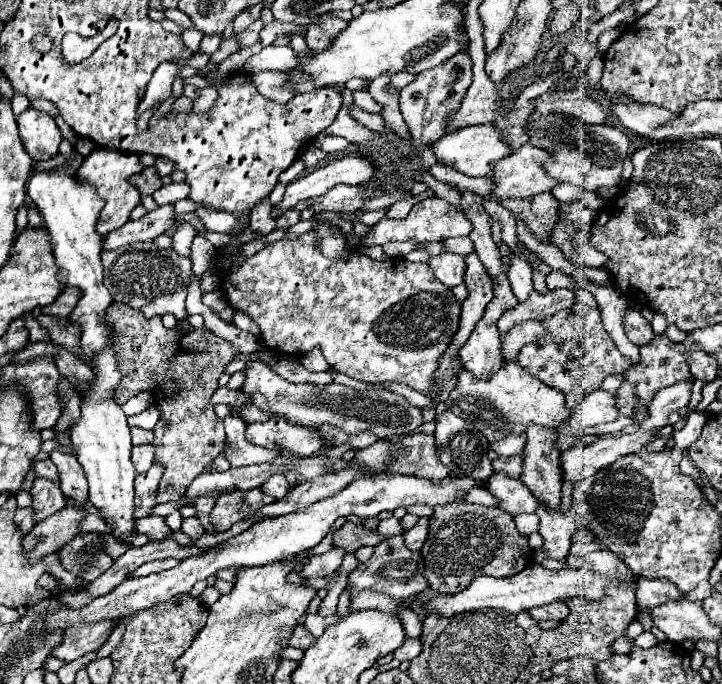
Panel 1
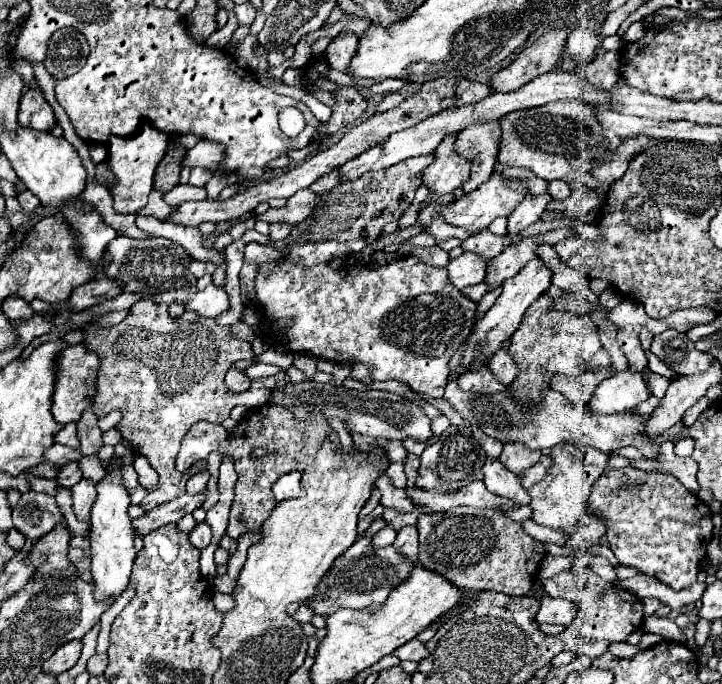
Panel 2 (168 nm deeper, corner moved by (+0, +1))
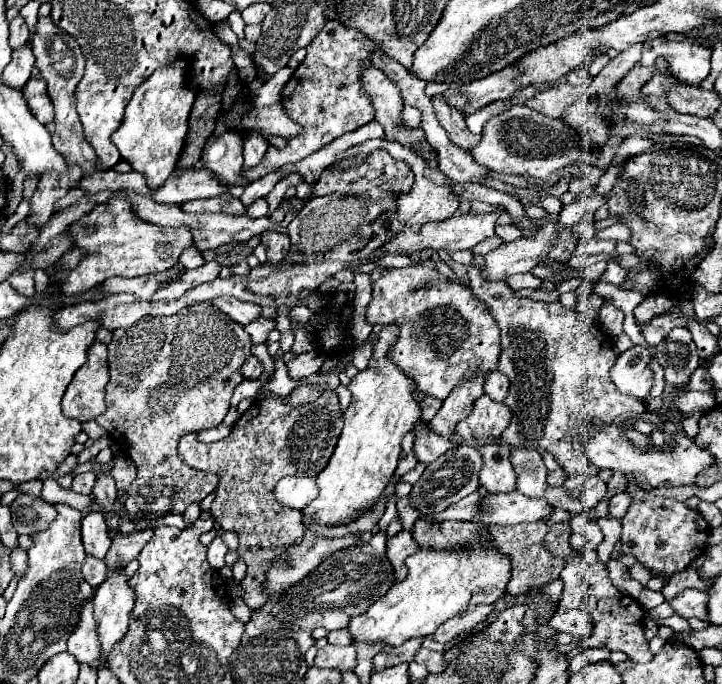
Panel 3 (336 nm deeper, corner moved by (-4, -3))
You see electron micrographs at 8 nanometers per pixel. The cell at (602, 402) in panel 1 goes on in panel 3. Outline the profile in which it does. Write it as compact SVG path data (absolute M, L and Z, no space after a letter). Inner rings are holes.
M633 346L623 352L611 368L611 380L619 392L645 402L653 386L649 352L643 346Z

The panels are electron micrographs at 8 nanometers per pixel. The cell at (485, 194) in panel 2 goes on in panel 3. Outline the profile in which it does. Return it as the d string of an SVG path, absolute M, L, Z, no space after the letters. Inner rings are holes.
M497 206L493 212L487 212L487 214L469 214L469 212L463 212L463 214L457 214L453 218L447 218L447 220L441 220L441 222L429 222L429 224L423 224L419 230L409 230L405 228L401 234L397 234L397 238L389 240L383 248L379 248L375 254L381 256L383 252L385 254L411 254L411 252L419 252L419 250L425 250L425 248L433 248L433 250L443 250L447 248L449 252L451 250L471 250L475 244L479 244L481 240L493 236L493 228L497 224L497 218L505 212L503 206Z

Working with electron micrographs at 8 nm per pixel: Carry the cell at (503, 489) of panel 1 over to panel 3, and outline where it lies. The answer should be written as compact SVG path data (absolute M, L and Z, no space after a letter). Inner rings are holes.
M493 442L479 448L483 456L483 468L479 482L487 492L505 492L509 494L517 486L515 470L509 462L509 444Z

